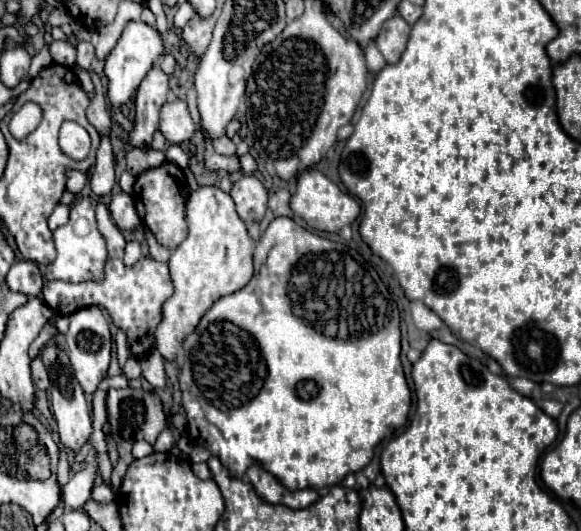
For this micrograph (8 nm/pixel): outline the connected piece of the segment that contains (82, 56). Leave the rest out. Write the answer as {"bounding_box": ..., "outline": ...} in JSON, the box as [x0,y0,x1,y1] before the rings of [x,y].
{"bounding_box":[77,41,95,69],"outline":[[[79,41],[79,45],[77,45],[77,65],[83,67],[83,69],[89,69],[93,55],[95,55],[93,45],[87,43],[87,41]]]}

